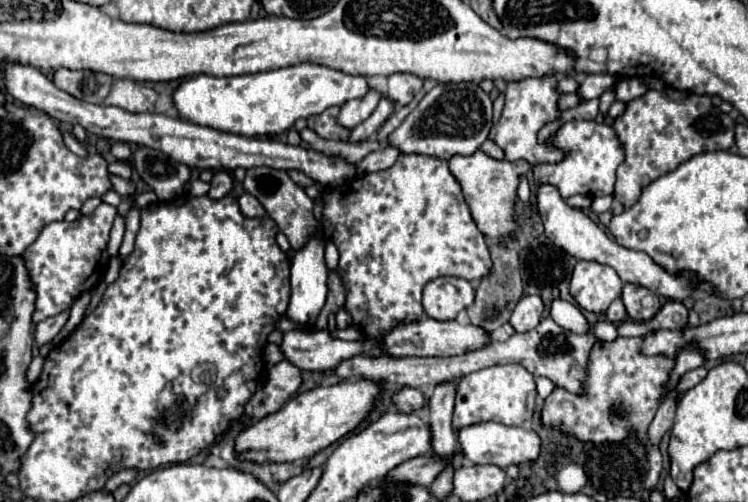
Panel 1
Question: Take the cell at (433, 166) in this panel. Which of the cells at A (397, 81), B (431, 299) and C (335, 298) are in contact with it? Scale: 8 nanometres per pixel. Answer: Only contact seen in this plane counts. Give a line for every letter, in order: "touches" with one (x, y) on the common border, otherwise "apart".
A: apart
B: touches (434, 279)
C: touches (343, 286)

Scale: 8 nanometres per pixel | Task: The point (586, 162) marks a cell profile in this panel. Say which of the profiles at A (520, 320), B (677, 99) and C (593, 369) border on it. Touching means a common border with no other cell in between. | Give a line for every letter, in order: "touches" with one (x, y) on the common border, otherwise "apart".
A: apart
B: touches (623, 157)
C: apart

